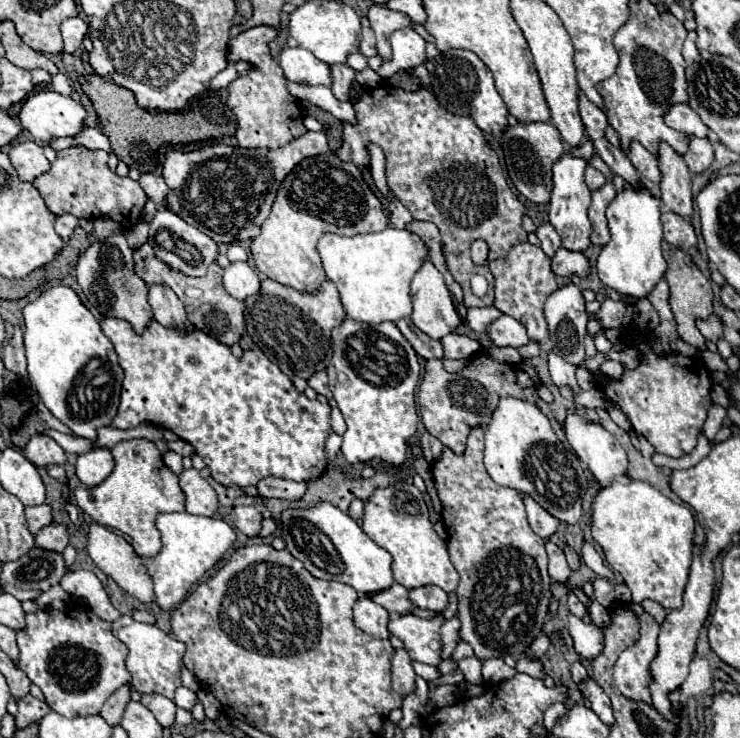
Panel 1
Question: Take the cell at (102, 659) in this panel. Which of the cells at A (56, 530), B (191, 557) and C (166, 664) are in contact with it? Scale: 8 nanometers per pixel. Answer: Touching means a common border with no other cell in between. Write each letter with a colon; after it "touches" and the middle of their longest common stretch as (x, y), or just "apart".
A: apart
B: apart
C: touches (125, 655)

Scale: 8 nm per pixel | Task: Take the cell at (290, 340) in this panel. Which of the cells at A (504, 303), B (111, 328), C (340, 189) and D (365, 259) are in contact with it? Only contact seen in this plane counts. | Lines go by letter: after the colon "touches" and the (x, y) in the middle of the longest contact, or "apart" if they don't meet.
A: apart
B: touches (271, 360)
C: touches (296, 288)
D: touches (338, 295)

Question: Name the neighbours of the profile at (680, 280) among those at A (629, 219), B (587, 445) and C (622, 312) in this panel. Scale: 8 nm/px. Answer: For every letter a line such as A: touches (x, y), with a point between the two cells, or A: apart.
A: touches (663, 258)
B: apart
C: apart

